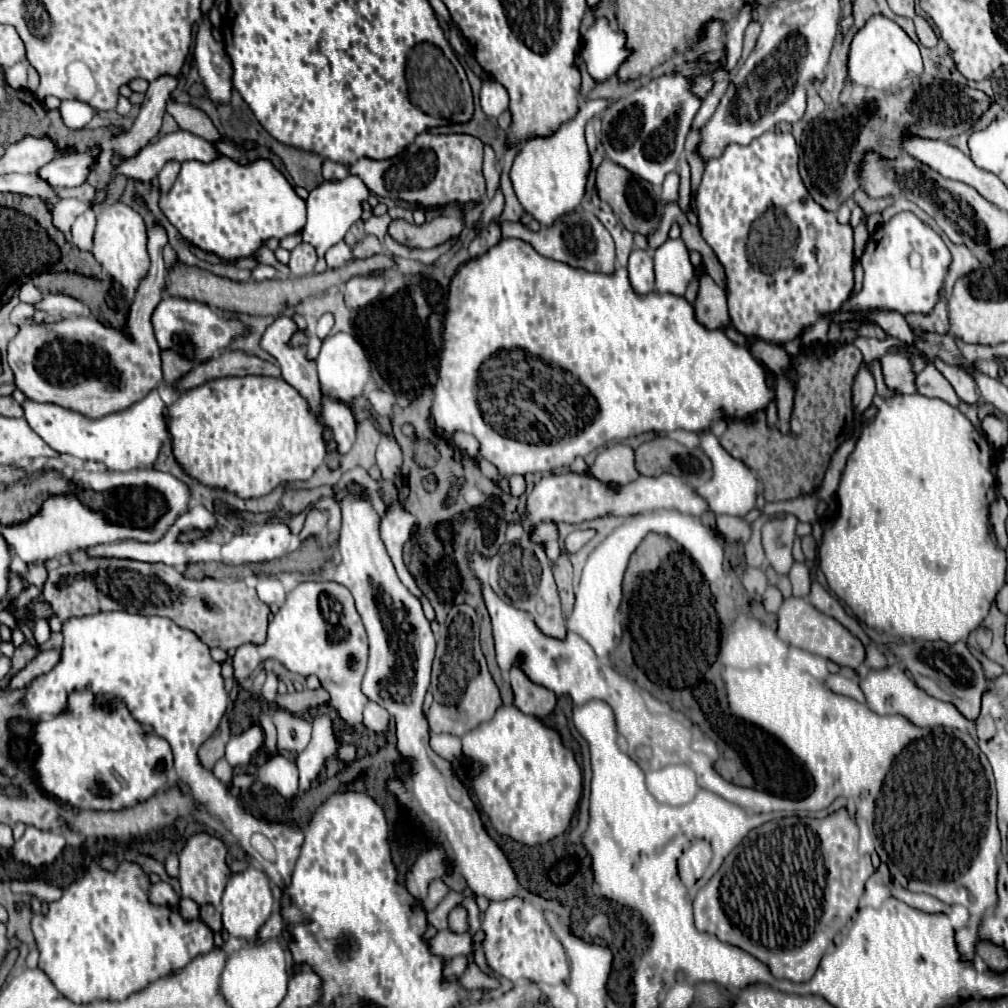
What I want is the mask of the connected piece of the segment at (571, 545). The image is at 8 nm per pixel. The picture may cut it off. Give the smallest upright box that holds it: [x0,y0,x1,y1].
[563,528,595,556]

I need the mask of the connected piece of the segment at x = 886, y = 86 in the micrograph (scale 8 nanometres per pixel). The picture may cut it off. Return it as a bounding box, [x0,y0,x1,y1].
[847,16,923,92]

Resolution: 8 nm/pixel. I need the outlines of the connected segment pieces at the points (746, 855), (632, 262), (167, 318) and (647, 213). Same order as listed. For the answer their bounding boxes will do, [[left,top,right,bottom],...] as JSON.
[[693,808,873,982],[629,248,655,294],[151,296,245,362],[595,160,663,234]]

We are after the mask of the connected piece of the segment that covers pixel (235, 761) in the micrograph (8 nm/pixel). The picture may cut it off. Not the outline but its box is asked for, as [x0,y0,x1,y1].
[225,724,263,766]

